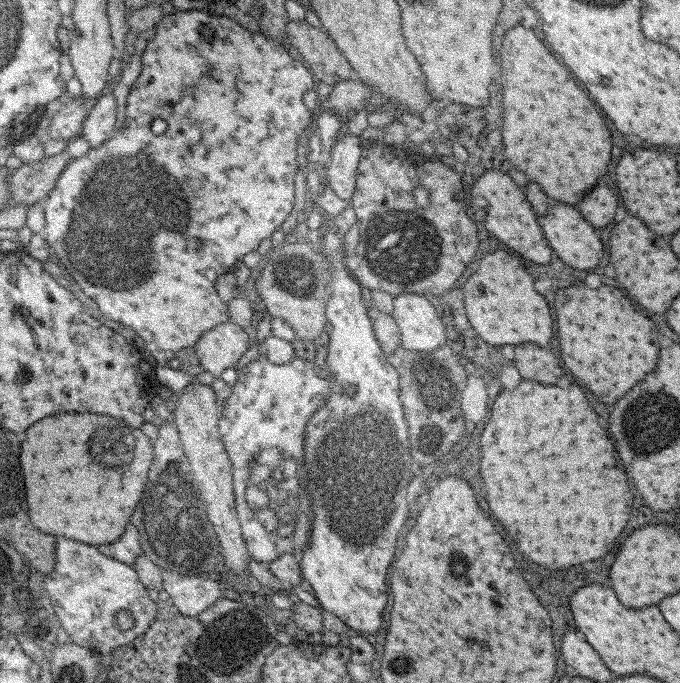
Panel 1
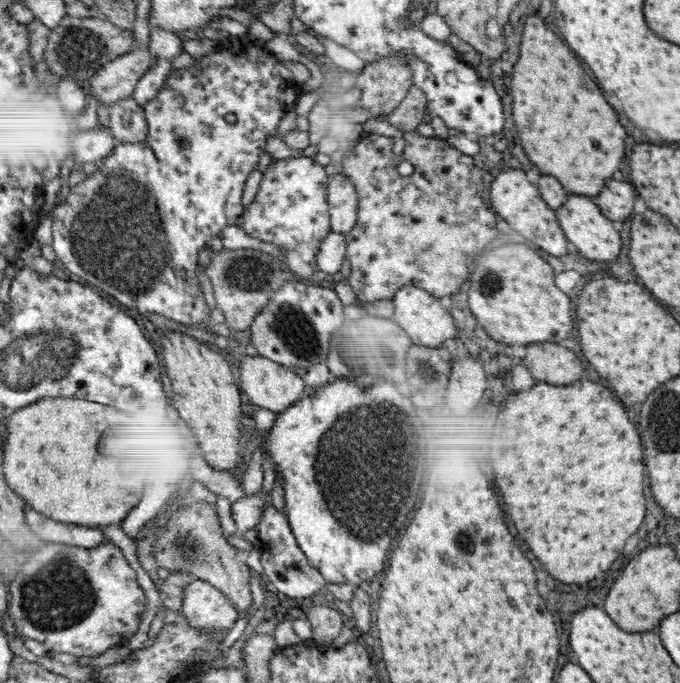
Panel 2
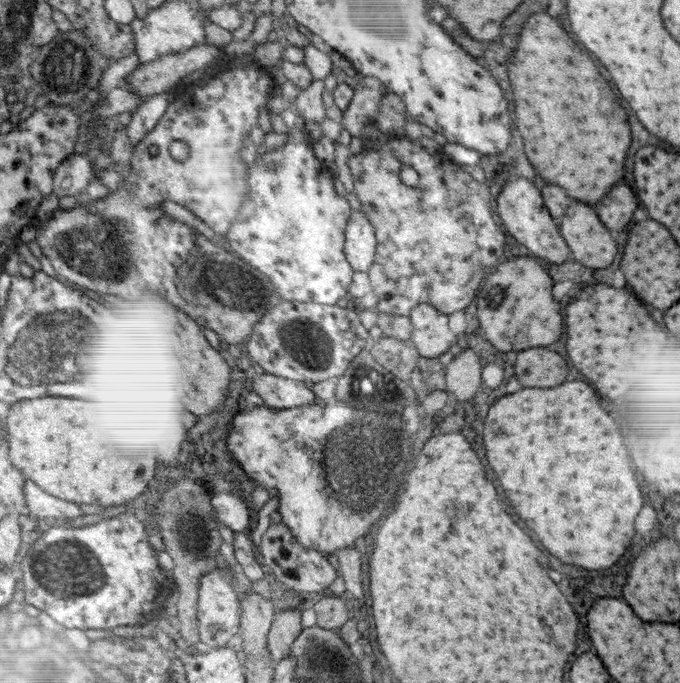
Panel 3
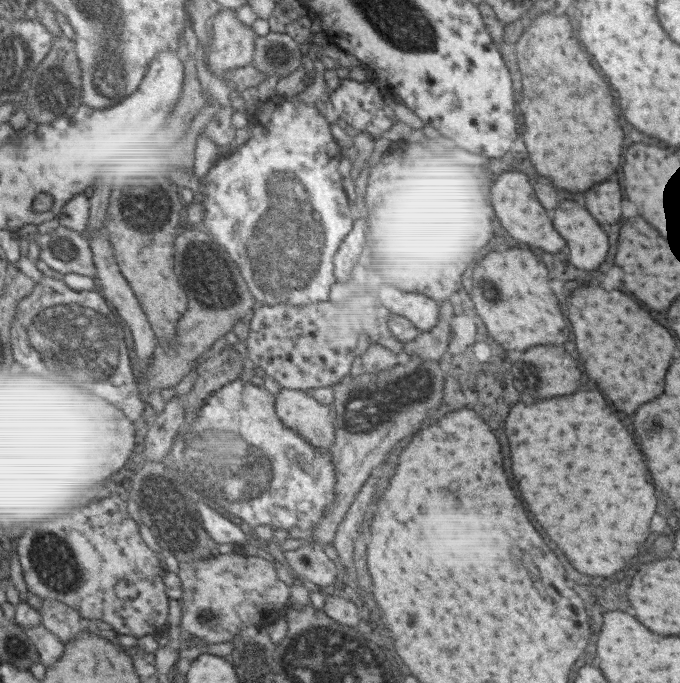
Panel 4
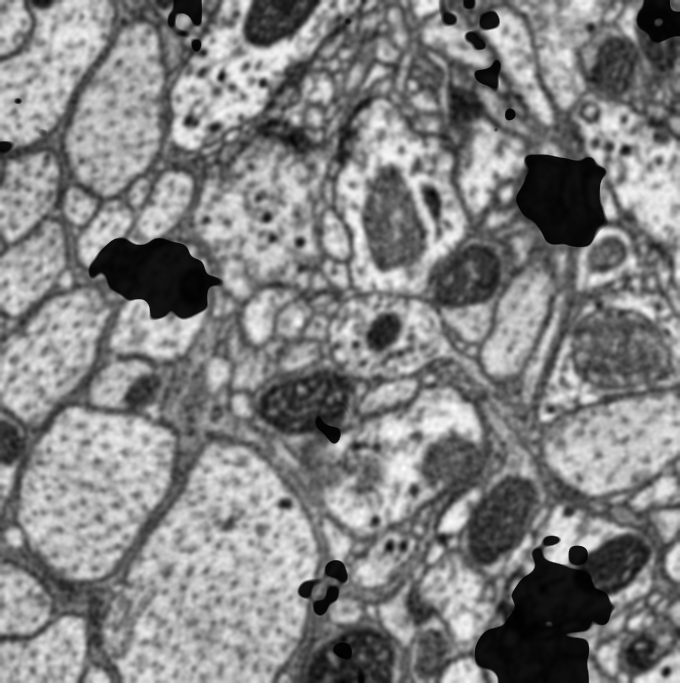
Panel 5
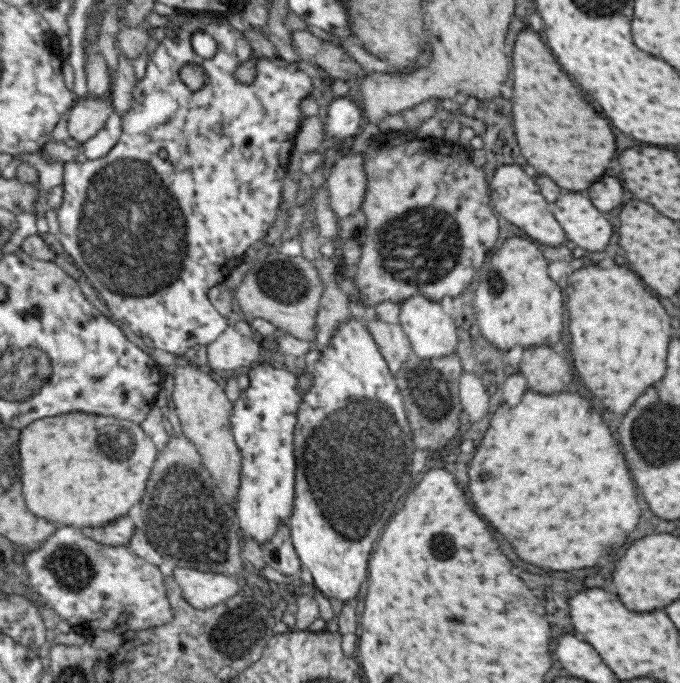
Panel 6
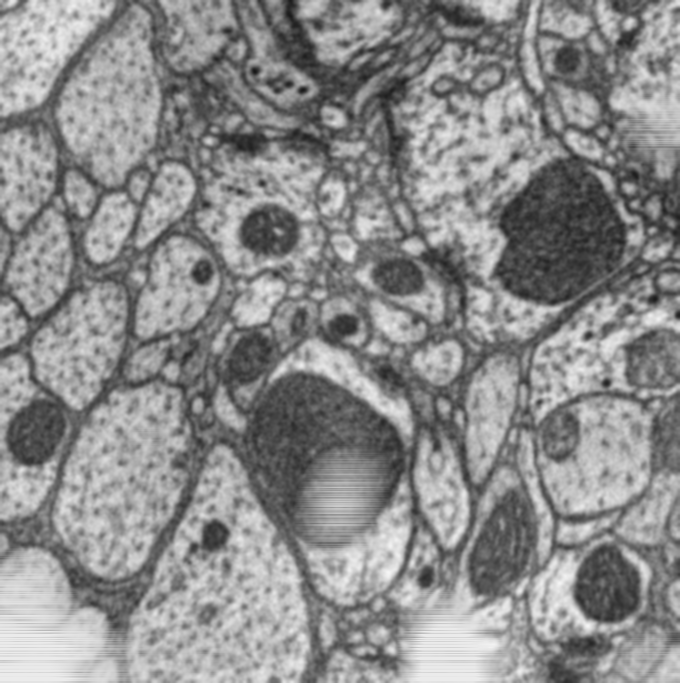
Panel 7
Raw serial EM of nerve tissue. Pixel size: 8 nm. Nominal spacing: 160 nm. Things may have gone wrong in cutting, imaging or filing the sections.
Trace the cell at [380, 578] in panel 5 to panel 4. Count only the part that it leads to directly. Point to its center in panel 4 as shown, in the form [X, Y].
[311, 564]

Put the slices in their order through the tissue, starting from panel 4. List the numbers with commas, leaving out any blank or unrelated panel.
4, 5, 3, 2, 7, 6, 1

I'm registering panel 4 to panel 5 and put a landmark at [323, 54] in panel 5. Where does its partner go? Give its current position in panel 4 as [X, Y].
[348, 66]

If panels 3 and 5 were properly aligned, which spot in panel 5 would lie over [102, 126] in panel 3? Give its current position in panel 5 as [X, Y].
[567, 119]

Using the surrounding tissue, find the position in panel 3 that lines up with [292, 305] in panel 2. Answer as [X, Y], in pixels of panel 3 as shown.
[305, 320]

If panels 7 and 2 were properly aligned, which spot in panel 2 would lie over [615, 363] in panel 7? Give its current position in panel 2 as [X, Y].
[65, 372]

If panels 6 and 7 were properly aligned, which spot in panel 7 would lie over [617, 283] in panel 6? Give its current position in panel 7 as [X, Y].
[83, 303]

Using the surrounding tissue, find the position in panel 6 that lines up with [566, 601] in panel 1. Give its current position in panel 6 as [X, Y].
[561, 598]

